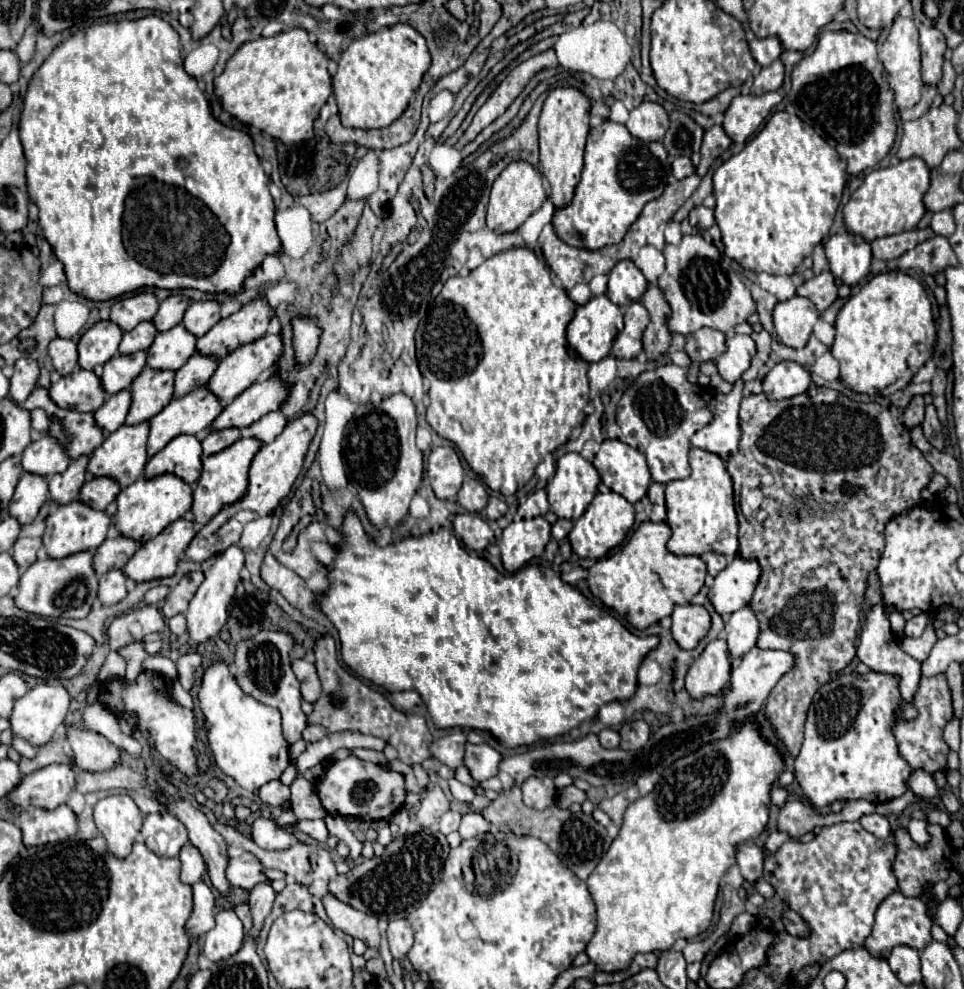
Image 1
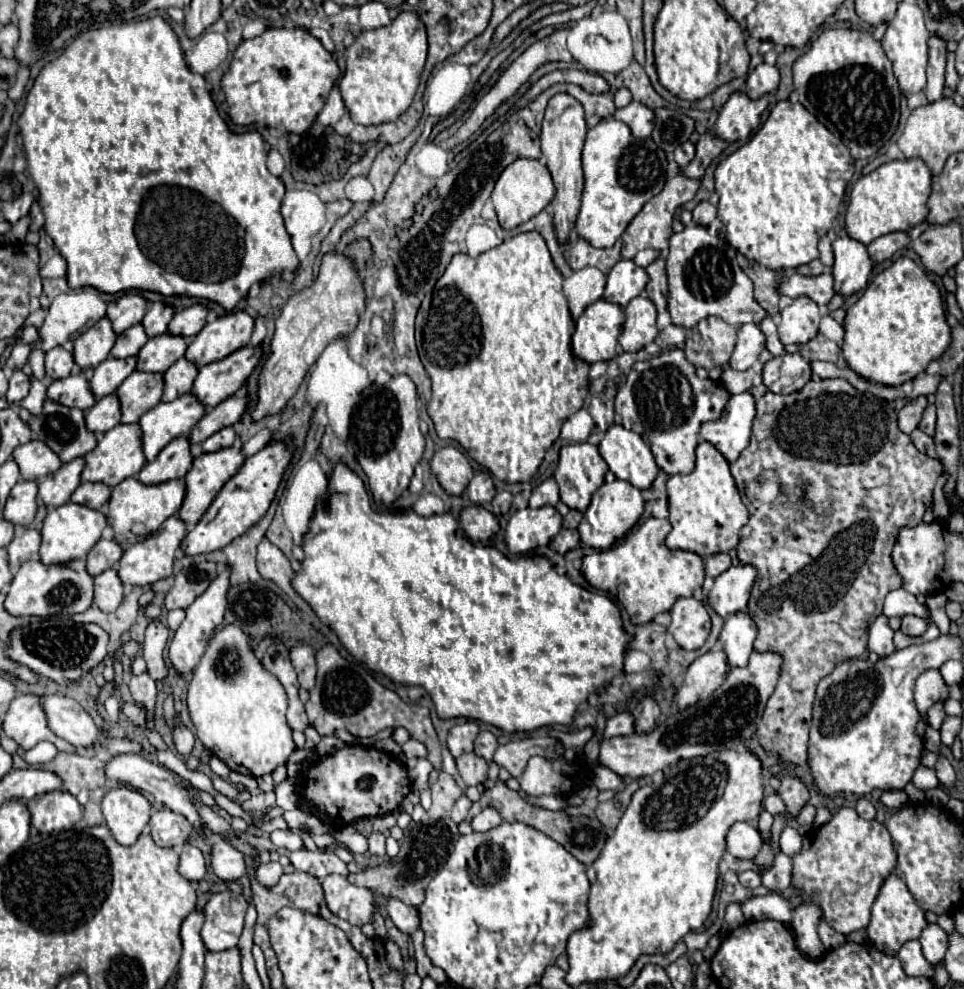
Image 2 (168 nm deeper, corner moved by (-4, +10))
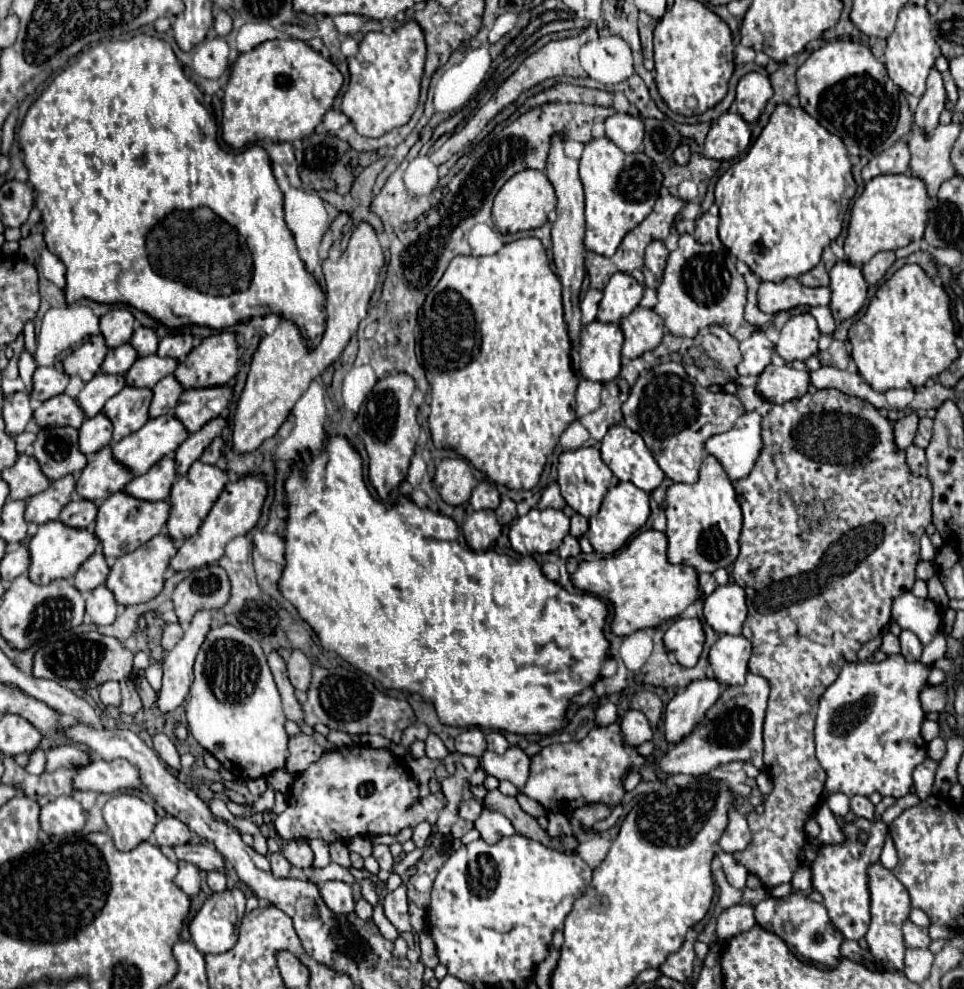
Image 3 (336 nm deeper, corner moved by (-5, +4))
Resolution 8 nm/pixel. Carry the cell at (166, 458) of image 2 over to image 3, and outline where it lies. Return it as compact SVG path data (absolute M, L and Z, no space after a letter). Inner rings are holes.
M163 457L145 475L133 477L125 485L125 493L143 501L167 501L169 487L175 481L175 463L171 457Z

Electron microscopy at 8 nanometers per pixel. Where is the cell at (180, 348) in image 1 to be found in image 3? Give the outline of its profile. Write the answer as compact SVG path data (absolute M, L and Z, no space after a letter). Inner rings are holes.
M159 355L139 357L125 373L125 385L151 389L159 379L171 375L175 367L177 367L177 361L169 357L159 357Z

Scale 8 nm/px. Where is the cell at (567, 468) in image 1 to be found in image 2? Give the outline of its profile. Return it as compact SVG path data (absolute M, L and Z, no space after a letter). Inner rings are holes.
M568 443L560 449L554 479L560 487L560 501L580 513L590 505L592 493L604 483L608 471L598 447L590 443Z

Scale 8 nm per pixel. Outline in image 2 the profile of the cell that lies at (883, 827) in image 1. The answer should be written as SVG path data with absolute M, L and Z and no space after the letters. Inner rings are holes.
M860 799L860 801L856 803L856 811L858 811L860 817L864 817L864 819L876 819L876 807L874 807L872 801L868 801L868 799Z

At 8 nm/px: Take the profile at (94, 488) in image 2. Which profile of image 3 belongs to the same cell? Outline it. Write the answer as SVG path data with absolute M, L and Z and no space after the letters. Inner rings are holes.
M73 499L59 515L59 521L67 527L75 529L87 529L97 517L97 505L89 503L85 499Z

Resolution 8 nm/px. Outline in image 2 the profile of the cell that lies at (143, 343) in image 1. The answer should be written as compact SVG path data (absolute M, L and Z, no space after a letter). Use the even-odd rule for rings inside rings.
M132 325L130 329L126 329L124 333L118 335L116 345L112 347L112 355L114 357L130 357L130 355L138 355L138 351L142 349L144 341L148 341L144 325Z

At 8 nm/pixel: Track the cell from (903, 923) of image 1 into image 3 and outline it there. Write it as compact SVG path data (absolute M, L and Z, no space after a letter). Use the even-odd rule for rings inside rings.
M871 863L867 867L867 877L869 877L869 893L871 893L871 923L869 931L865 935L869 951L877 963L883 965L885 971L903 971L903 953L905 953L905 943L901 935L901 923L909 917L909 895L905 887L899 883L899 879L885 869L881 863Z

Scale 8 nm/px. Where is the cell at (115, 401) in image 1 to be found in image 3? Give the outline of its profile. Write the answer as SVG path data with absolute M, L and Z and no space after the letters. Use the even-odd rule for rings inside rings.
M103 413L85 419L79 429L79 451L83 455L97 453L99 449L111 443L111 433L113 433L113 425Z

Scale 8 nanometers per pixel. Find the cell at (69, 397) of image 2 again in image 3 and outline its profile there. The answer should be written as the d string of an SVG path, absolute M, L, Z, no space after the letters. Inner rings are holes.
M57 395L57 397L41 403L35 409L33 419L39 429L45 429L45 427L75 427L75 429L79 429L85 415L73 397Z

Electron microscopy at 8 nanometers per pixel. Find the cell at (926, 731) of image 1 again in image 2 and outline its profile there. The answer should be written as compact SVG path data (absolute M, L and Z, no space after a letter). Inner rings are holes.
M944 701L934 703L932 709L928 711L928 721L930 721L930 725L932 725L934 729L940 729L946 717L948 717L948 715L946 715L946 711L944 711Z

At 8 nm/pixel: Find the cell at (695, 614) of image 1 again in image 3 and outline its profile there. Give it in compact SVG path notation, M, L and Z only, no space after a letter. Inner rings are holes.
M679 617L663 635L663 645L667 651L675 653L675 659L683 667L693 667L703 651L703 625L699 619Z

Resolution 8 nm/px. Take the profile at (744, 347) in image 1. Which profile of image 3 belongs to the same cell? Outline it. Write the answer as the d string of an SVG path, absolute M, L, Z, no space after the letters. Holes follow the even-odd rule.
M755 331L749 339L741 341L743 361L739 363L739 375L761 375L763 369L771 363L773 343L759 331Z

